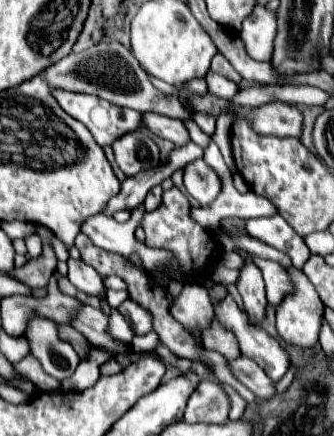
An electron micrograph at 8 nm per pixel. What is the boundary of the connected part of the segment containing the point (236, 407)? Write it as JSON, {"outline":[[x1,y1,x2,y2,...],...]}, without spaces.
{"outline":[[223,382,219,386,223,388,223,392,227,392,227,398,231,398,231,414,229,414,229,418,239,420,243,416,243,410,245,410,245,400,231,386,227,386]]}

